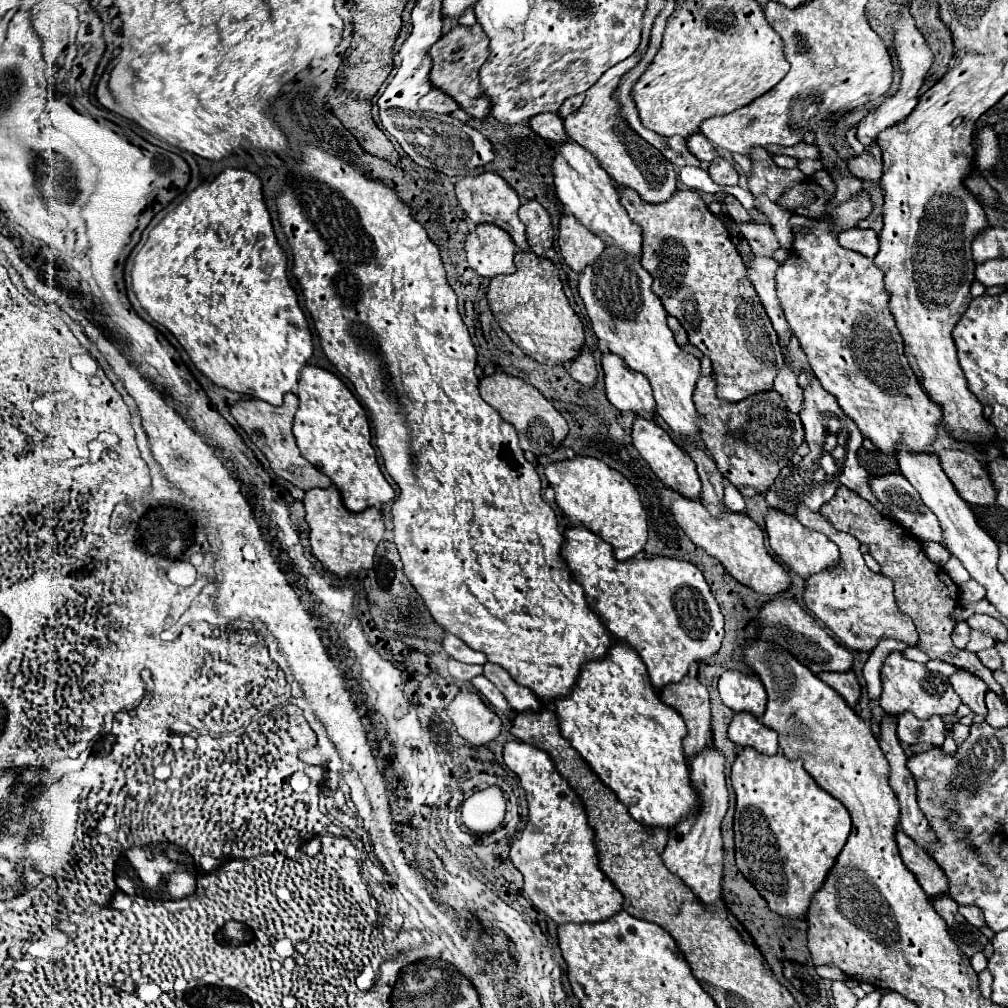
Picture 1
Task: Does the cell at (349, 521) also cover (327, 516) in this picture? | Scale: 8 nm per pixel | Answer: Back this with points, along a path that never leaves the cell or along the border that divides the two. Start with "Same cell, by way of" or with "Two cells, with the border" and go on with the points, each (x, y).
Same cell, by way of (338, 518)

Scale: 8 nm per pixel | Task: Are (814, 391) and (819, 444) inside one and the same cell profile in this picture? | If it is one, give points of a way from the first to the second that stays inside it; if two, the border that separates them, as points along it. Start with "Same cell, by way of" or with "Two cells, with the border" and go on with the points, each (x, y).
Same cell, by way of (809, 403)

